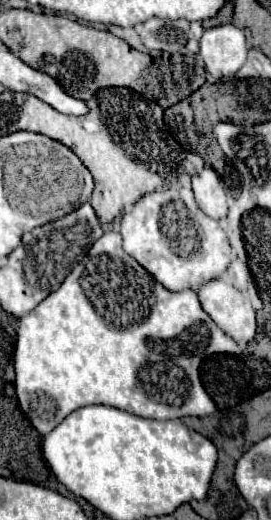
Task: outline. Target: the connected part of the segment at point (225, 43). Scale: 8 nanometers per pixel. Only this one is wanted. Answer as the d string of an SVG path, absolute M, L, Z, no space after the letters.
M233 24L205 30L199 42L205 68L217 80L233 76L245 64L247 40L243 30Z

